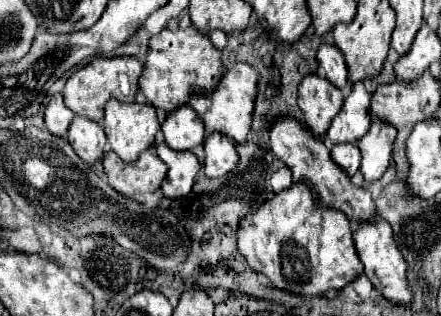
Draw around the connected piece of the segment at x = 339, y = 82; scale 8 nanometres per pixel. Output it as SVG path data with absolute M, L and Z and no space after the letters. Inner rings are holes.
M323 44L317 52L319 66L325 70L325 76L337 88L345 88L349 84L349 72L341 50L333 44Z

